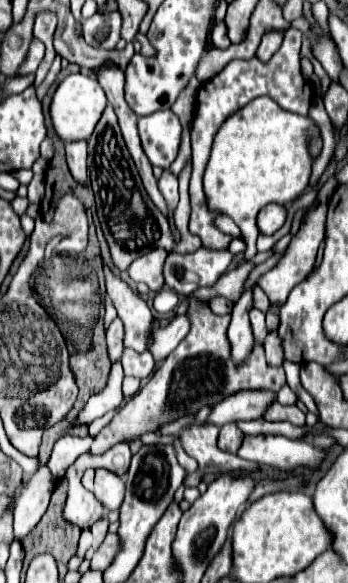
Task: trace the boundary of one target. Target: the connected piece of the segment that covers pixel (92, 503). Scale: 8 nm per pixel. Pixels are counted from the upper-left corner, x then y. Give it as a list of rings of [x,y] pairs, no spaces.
[[[76,460],[64,474],[64,480],[68,482],[68,496],[62,510],[62,518],[78,528],[90,528],[96,520],[106,516],[106,510],[102,510],[94,494],[80,484],[80,466],[86,464],[84,462],[78,464]]]

